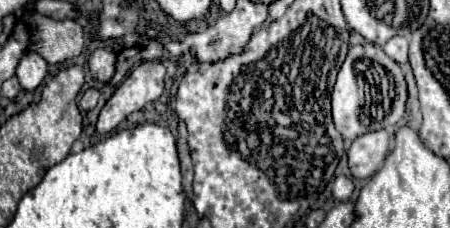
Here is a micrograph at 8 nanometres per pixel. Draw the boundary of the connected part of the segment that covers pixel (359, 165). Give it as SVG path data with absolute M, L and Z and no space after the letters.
M385 130L361 134L353 140L347 156L349 156L349 170L353 178L363 180L375 174L379 166L383 166L383 158L389 150L389 134Z

